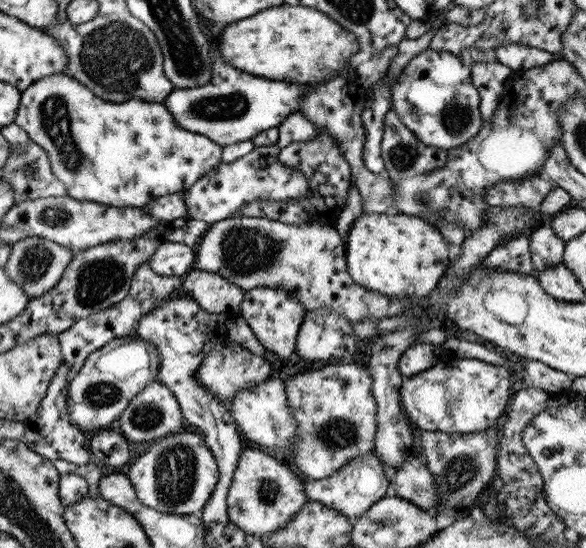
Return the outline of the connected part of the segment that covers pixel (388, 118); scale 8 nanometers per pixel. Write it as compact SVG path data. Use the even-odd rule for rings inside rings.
M391 106L385 112L383 118L380 146L380 158L384 163L383 169L386 170L390 179L400 180L401 178L410 178L411 176L430 172L444 166L444 162L446 162L446 151L435 146L422 144L414 136L414 133L399 121Z

